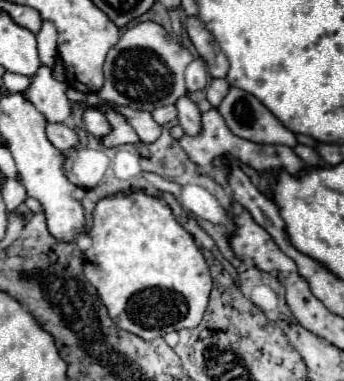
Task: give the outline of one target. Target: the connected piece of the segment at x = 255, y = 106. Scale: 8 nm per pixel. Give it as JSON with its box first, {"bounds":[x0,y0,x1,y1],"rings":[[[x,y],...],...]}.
{"bounds":[217,87,295,147],"rings":[[[231,87],[221,105],[217,107],[227,127],[249,141],[255,143],[279,143],[295,147],[295,133],[289,131],[257,97],[245,93],[243,89]]]}

